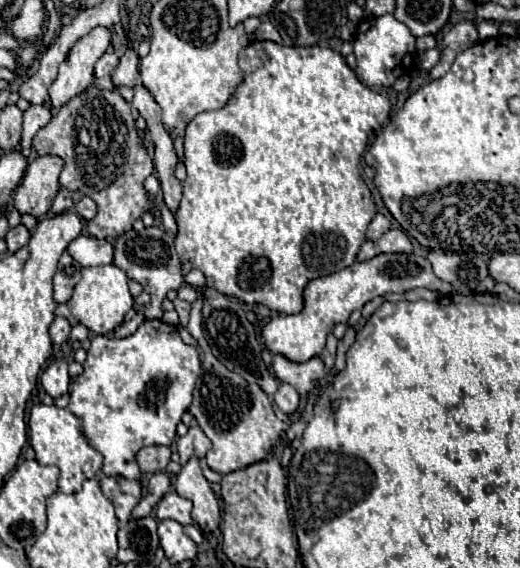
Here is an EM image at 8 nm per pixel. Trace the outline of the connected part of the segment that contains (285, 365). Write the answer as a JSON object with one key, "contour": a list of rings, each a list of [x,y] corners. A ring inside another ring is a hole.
{"contour":[[[275,354],[273,372],[281,382],[295,386],[303,400],[307,400],[307,396],[319,386],[325,376],[321,358],[311,358],[307,362],[291,362],[281,354]]]}

